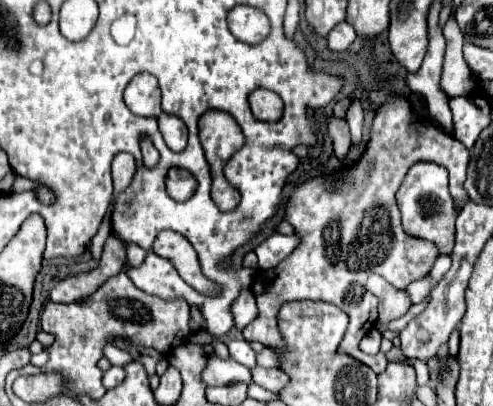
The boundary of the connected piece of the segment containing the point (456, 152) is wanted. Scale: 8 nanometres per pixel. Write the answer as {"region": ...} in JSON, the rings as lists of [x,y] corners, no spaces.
{"region":[[[390,92],[372,94],[380,96],[382,106],[376,112],[372,138],[360,162],[334,176],[314,178],[292,192],[286,208],[286,220],[296,228],[296,236],[300,236],[302,242],[272,272],[266,272],[267,279],[259,286],[262,288],[257,288],[256,284],[258,316],[244,328],[242,334],[248,342],[260,342],[268,348],[284,348],[284,338],[280,336],[276,324],[280,306],[284,302],[322,300],[336,304],[342,312],[348,314],[350,320],[338,352],[352,356],[354,360],[370,366],[376,374],[380,374],[388,364],[386,358],[368,356],[358,348],[360,340],[370,332],[364,328],[372,328],[378,316],[378,300],[366,290],[366,278],[368,274],[378,272],[392,286],[404,290],[410,282],[426,276],[438,258],[438,248],[432,242],[418,240],[402,232],[400,210],[396,206],[394,194],[400,188],[402,176],[406,176],[414,164],[434,162],[448,170],[450,192],[456,204],[462,208],[468,200],[462,184],[466,180],[470,154],[468,148],[464,148],[464,144],[460,144],[454,136],[440,132],[434,124],[428,124],[430,120],[418,120],[412,124],[412,112],[406,98],[392,96]]]}

